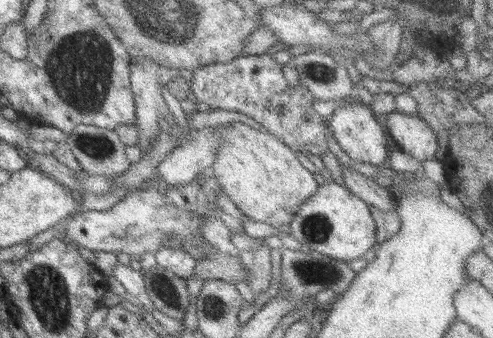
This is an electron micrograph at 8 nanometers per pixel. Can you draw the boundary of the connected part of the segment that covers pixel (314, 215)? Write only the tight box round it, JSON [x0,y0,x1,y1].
[288,180,377,263]

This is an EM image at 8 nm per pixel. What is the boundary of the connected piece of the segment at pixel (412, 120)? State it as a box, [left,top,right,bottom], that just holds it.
[385,111,436,161]

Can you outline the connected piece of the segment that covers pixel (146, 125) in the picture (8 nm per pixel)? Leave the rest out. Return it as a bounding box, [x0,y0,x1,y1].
[128,59,179,155]

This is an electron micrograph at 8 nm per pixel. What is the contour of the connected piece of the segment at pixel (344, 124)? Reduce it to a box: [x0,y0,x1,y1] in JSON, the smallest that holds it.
[328,103,387,167]

